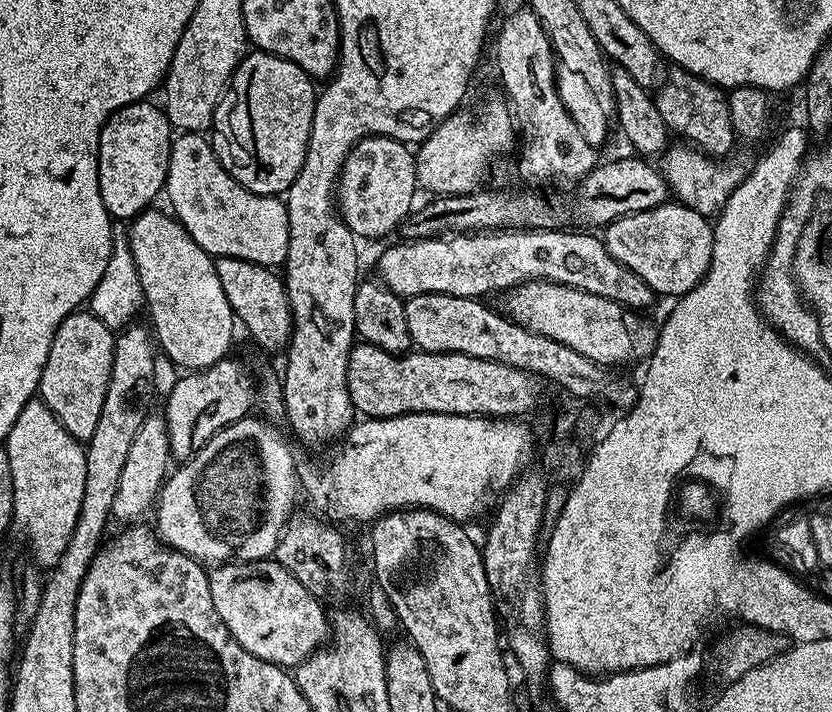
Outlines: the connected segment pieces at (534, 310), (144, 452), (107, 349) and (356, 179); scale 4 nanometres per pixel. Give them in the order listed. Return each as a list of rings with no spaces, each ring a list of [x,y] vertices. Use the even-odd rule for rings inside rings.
[[[527,280],[507,293],[507,315],[515,324],[529,328],[531,332],[554,338],[570,350],[578,350],[596,364],[628,364],[631,360],[647,361],[656,349],[657,325],[643,320],[643,315],[626,310],[623,304],[610,298],[583,292],[565,284],[553,284],[550,280]]]
[[[149,414],[142,422],[142,426],[138,426],[134,442],[130,442],[130,454],[126,454],[126,466],[122,466],[122,478],[118,478],[118,494],[114,494],[113,521],[139,521],[140,515],[155,505],[160,489],[164,487],[165,479],[170,472],[168,460],[170,461],[168,427],[164,417],[160,414]]]
[[[90,310],[70,313],[62,326],[58,326],[54,342],[50,342],[50,354],[42,370],[38,396],[78,441],[87,442],[94,434],[94,426],[98,426],[102,402],[106,402],[106,386],[110,382],[115,345],[113,329],[107,328]]]
[[[367,136],[358,141],[350,150],[344,164],[343,173],[338,181],[338,211],[344,217],[348,229],[357,238],[380,240],[388,236],[396,227],[409,219],[412,199],[418,193],[416,182],[416,158],[413,149],[400,140],[389,136]]]

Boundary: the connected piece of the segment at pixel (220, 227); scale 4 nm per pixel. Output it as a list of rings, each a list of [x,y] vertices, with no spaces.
[[[180,132],[173,139],[164,187],[176,219],[209,256],[245,259],[271,269],[287,260],[290,230],[284,200],[259,196],[241,186],[216,157],[207,135]]]

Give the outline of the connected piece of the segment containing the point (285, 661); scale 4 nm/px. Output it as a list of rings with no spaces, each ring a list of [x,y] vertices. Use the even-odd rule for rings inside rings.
[[[275,559],[217,564],[208,572],[208,581],[218,618],[250,654],[292,670],[325,647],[330,636],[325,605]]]

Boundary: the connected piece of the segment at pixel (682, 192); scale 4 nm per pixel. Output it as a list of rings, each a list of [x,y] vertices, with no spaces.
[[[676,142],[664,149],[658,160],[658,169],[668,184],[671,195],[679,203],[712,218],[724,207],[730,194],[746,175],[745,169],[740,169],[738,165],[724,163],[728,162],[721,162],[683,142]]]

